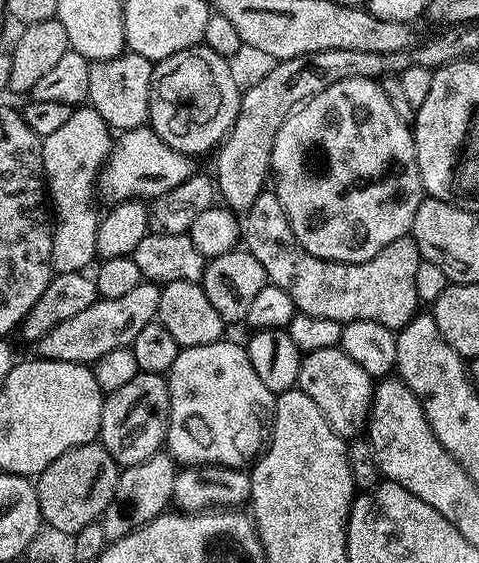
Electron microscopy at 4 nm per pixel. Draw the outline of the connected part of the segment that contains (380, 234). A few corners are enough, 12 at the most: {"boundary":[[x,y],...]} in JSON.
{"boundary":[[373,78],[276,132],[273,192],[333,262],[407,237],[411,127]]}

